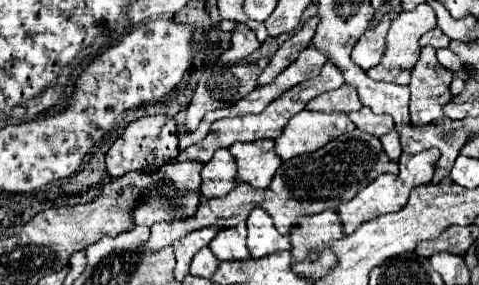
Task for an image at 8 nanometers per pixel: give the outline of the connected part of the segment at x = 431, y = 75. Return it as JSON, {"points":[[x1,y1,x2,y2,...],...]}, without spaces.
{"points":[[422,49,420,61,412,71,410,81,410,117,412,125,422,127,442,117,442,107,452,97,452,75,438,63,436,49]]}

